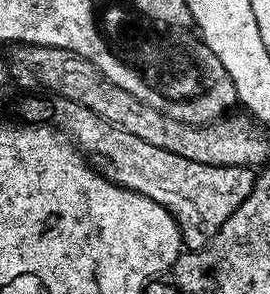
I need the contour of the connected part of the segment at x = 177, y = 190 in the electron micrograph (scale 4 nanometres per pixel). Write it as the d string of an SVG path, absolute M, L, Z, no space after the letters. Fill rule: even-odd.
M41 97L45 99L29 99L21 107L20 115L24 122L30 125L52 125L59 131L64 131L75 144L78 151L89 160L90 167L94 168L102 177L110 179L115 185L125 187L129 191L149 197L167 209L167 213L176 221L177 228L181 230L181 242L190 251L201 251L219 233L223 221L247 201L253 192L254 168L232 167L231 165L205 165L199 161L189 161L179 153L171 153L167 149L159 149L159 145L151 145L143 141L143 137L135 137L135 133L127 133L91 113L91 109L83 109L75 101L67 101L56 97Z

